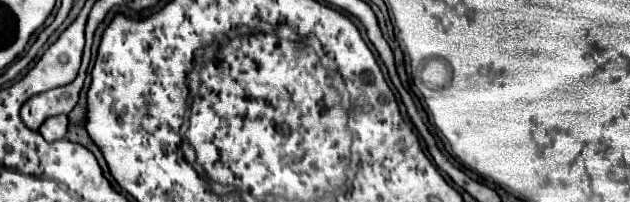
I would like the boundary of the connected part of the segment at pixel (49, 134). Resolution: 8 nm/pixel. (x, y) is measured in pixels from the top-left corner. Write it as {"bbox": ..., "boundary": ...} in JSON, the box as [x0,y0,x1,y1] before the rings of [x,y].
{"bbox":[40,114,68,142],"boundary":[[[60,114],[60,116],[52,116],[48,118],[42,126],[40,126],[40,134],[46,142],[56,142],[66,138],[68,134],[68,116]]]}

